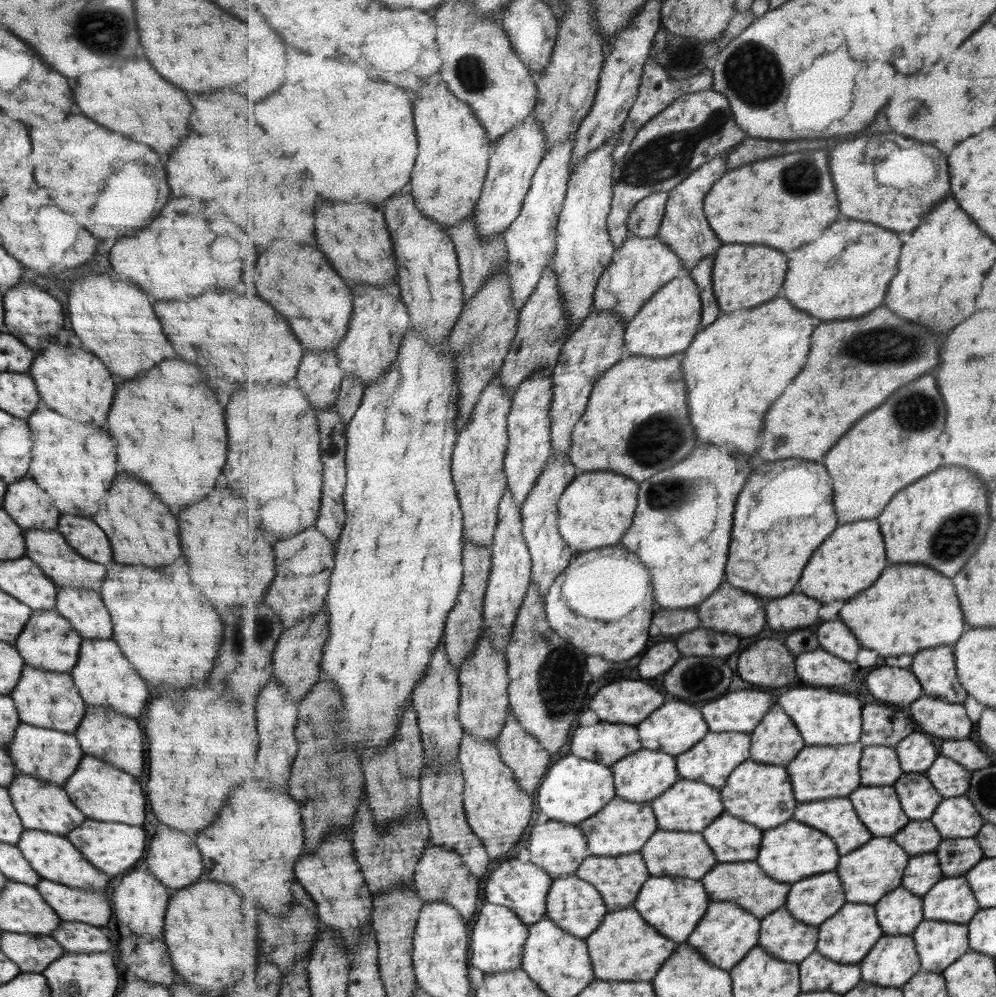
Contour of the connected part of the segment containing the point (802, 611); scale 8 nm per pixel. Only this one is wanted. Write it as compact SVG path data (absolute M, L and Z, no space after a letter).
M791 594L767 604L767 624L771 618L771 628L775 630L811 627L819 620L819 610L819 600L805 594Z

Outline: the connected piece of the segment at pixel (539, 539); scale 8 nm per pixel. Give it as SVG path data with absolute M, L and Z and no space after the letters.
M553 454L534 490L530 492L527 501L520 508L523 515L522 531L533 561L532 583L539 586L539 592L543 596L550 591L551 585L558 579L559 574L569 566L573 556L572 547L567 544L559 530L558 505L562 499L561 494L567 490L567 486L573 482L573 478L579 472L581 470L571 462L569 455Z

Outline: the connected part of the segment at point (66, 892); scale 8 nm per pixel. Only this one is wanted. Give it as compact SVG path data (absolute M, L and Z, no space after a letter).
M41 880L35 888L53 908L53 912L65 922L83 922L91 926L105 926L109 922L111 908L105 894L85 894L81 890L65 888L49 880Z

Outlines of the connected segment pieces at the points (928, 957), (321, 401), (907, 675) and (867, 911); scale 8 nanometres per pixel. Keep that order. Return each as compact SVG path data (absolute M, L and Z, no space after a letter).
M925 919L912 936L922 960L922 970L927 972L943 973L971 950L970 928L965 924Z
M309 350L300 364L297 382L319 411L337 404L345 376L335 350Z
M881 666L869 674L869 690L874 698L888 704L906 705L924 696L918 676L910 668Z
M847 902L839 914L835 914L820 927L817 951L835 962L860 964L883 935L874 905Z

